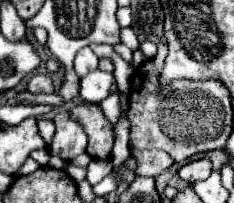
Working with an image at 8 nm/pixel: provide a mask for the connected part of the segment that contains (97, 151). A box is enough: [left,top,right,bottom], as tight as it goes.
[69,103,113,159]

